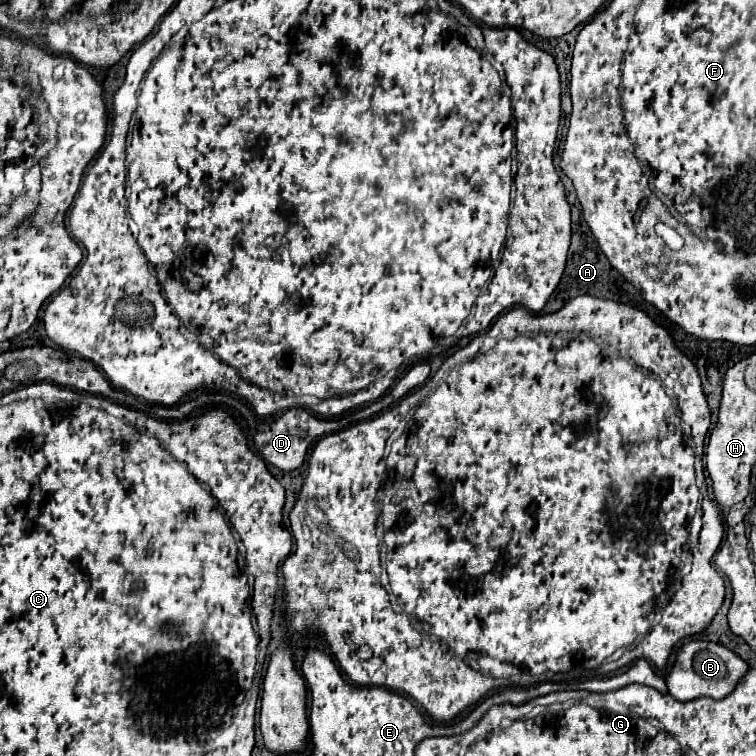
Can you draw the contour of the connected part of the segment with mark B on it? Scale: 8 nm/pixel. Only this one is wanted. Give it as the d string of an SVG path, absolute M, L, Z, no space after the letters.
M695 639L695 641L685 641L675 657L675 663L665 677L669 693L679 699L679 701L693 701L697 697L713 697L713 699L723 699L729 695L729 691L735 689L737 679L741 679L747 673L749 665L737 657L733 651L725 649L719 643L711 643L705 639Z

